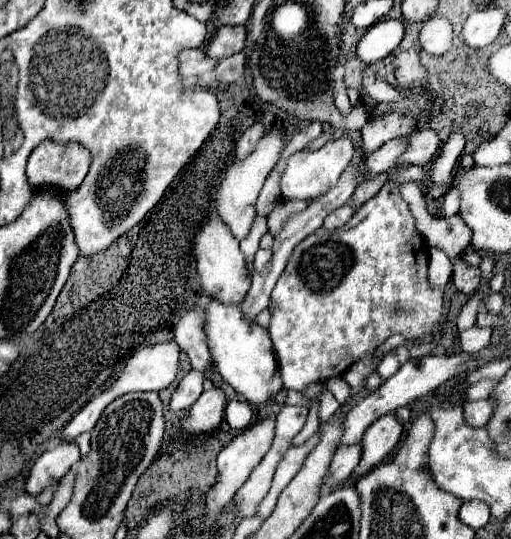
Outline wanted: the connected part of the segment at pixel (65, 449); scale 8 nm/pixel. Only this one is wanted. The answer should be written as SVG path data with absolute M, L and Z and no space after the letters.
M59 443L51 449L47 449L33 465L23 493L25 495L39 495L43 489L57 485L61 481L61 477L79 461L79 449L77 445L71 443Z

